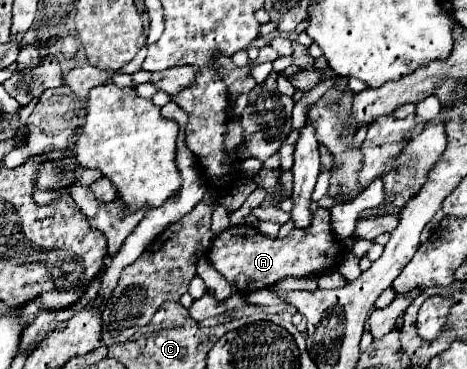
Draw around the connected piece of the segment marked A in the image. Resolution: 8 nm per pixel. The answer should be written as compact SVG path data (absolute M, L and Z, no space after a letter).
M318 208L314 212L314 220L308 230L292 228L282 240L268 238L252 226L230 226L216 236L216 242L212 242L212 250L208 252L210 264L240 292L268 288L286 276L310 276L322 266L340 264L342 258L344 250L330 230L330 214L326 208Z

